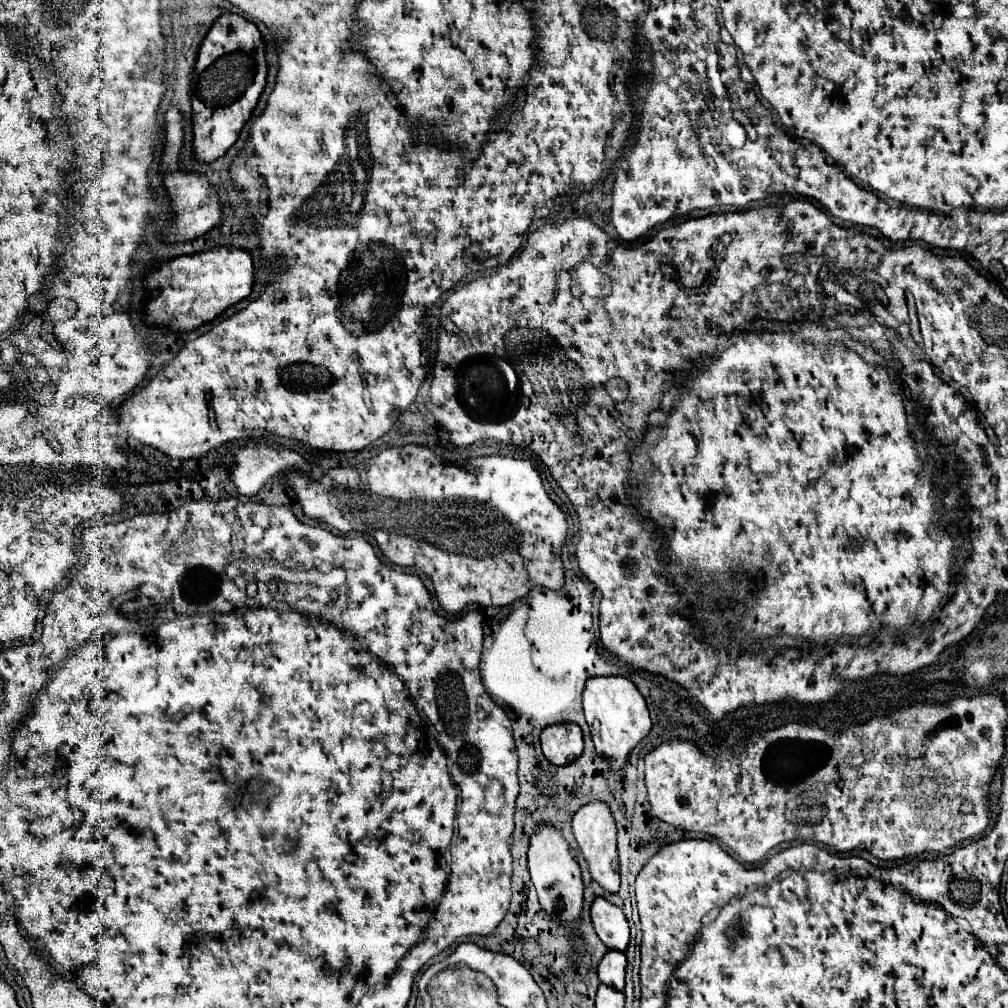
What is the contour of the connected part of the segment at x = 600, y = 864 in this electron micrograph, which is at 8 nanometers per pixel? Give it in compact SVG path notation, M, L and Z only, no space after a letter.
M591 802L585 804L575 816L573 816L573 834L575 840L579 844L579 850L583 854L583 858L587 860L591 878L607 892L615 894L619 890L619 862L617 862L617 828L615 828L615 820L611 816L611 810L607 804L603 802Z

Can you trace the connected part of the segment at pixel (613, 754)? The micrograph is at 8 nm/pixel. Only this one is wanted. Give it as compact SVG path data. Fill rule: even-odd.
M605 676L589 678L583 690L583 712L589 724L595 750L607 762L609 770L617 772L625 766L631 750L651 732L651 718L647 704L635 684L625 676Z

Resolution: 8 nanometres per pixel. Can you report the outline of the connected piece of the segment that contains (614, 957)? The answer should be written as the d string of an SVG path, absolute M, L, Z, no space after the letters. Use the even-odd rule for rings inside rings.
M609 950L599 964L601 984L609 984L615 990L623 990L625 988L625 966L627 966L625 954Z

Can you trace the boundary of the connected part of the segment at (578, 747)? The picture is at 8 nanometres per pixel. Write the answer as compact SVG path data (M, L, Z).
M555 724L541 732L541 748L545 758L555 766L575 762L583 752L583 732L577 724Z

